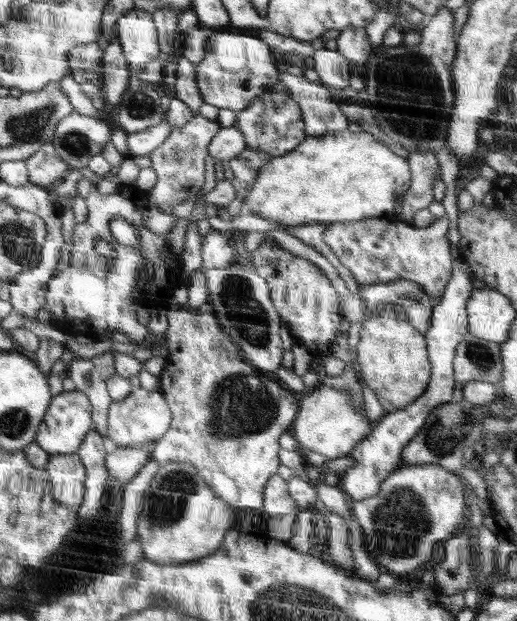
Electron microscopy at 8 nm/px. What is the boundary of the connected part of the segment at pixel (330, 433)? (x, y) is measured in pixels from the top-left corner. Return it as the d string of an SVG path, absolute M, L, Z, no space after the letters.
M323 383L300 398L291 434L297 440L300 455L304 461L308 451L316 451L328 457L329 461L347 456L348 453L371 431L371 422L367 414L358 412L345 391L333 389Z

